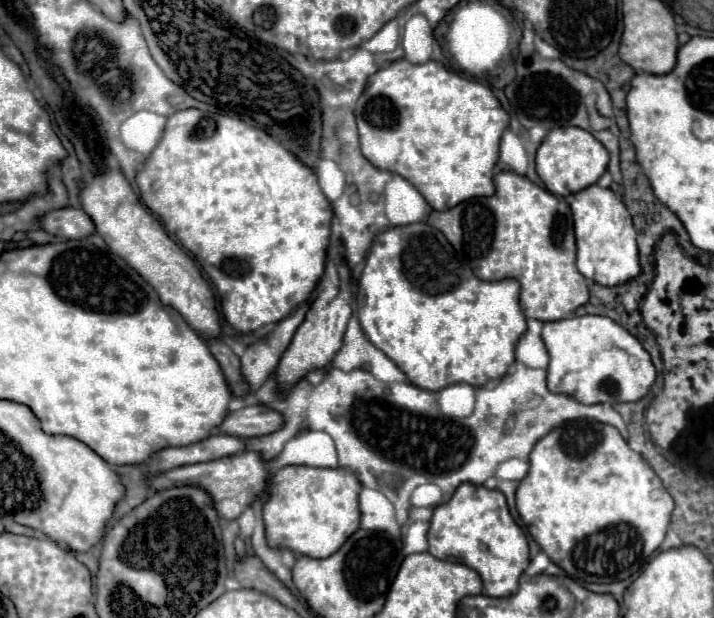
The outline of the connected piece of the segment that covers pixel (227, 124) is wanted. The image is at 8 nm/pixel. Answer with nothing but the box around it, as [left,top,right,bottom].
[136,108,332,334]

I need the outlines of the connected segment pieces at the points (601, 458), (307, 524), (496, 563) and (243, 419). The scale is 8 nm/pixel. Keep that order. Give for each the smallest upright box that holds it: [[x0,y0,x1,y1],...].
[[516,420,674,582],[262,468,360,556],[428,482,530,596],[218,406,284,438]]

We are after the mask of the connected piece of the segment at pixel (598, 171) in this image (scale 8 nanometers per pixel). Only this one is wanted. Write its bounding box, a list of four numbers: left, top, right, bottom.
[536,126,608,196]

